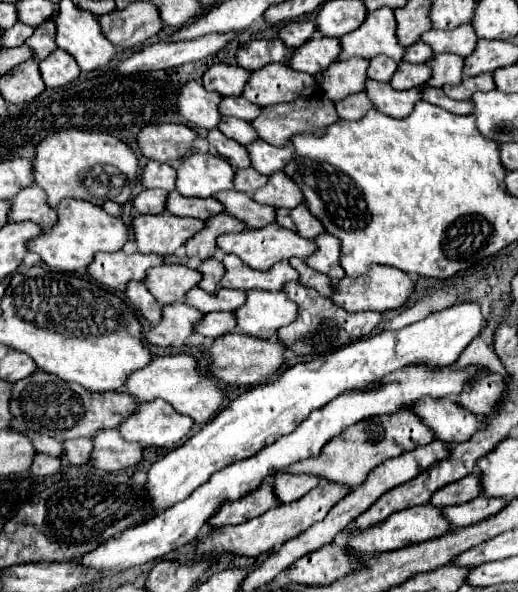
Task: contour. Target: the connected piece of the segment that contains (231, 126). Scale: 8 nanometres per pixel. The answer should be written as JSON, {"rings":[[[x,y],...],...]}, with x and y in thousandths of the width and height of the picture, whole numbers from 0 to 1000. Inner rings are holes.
{"rings":[[[429,198],[421,218],[429,218],[436,225],[436,231],[448,231],[452,238],[463,238],[463,245],[483,245],[486,238],[498,235],[498,225],[486,215],[486,208],[471,204],[471,201]]]}

